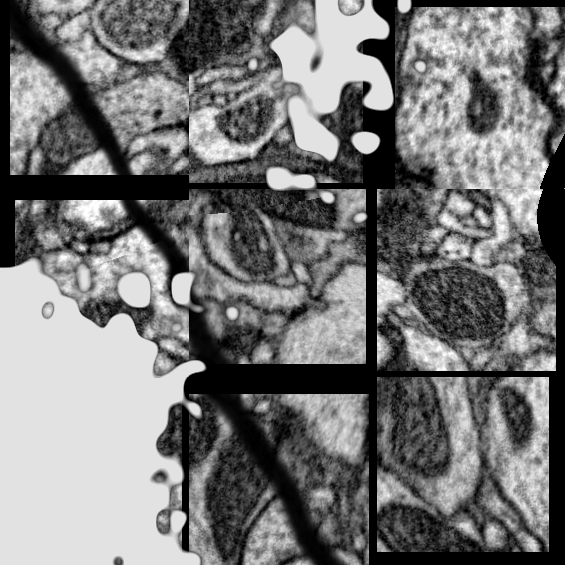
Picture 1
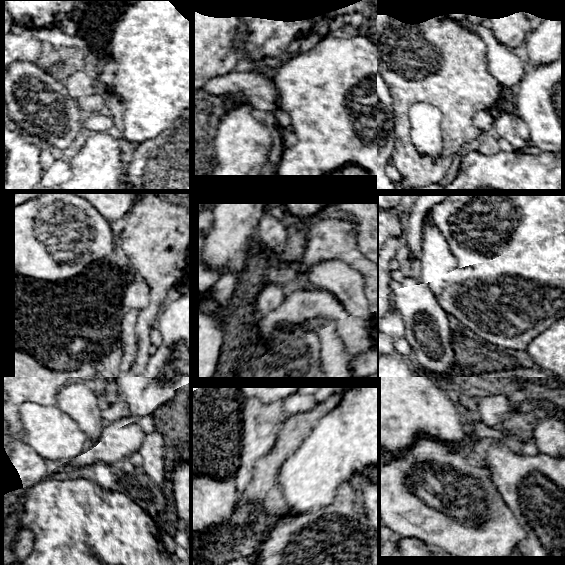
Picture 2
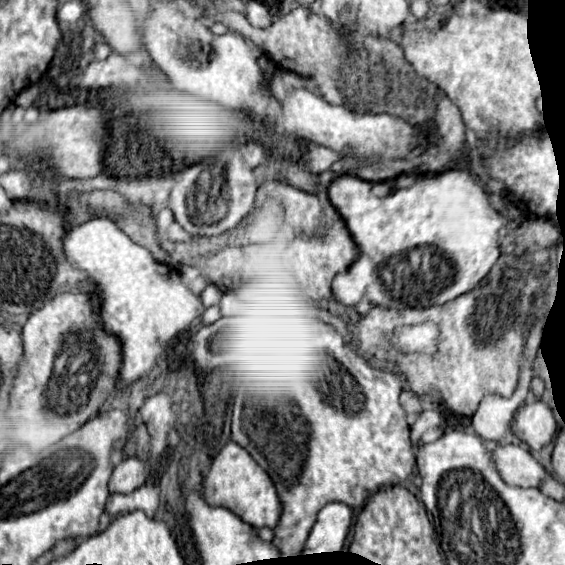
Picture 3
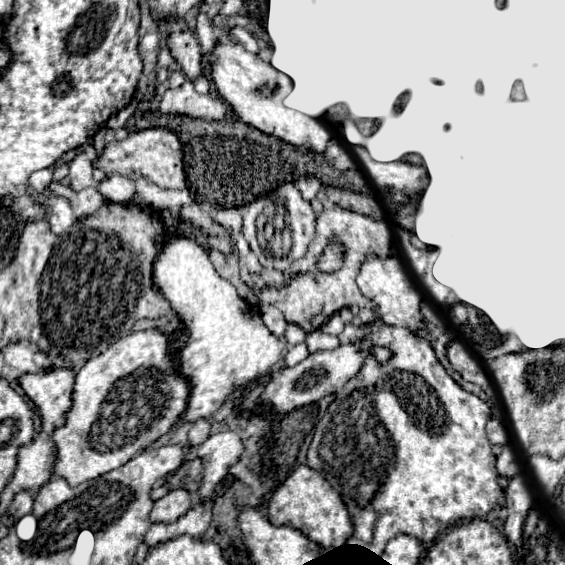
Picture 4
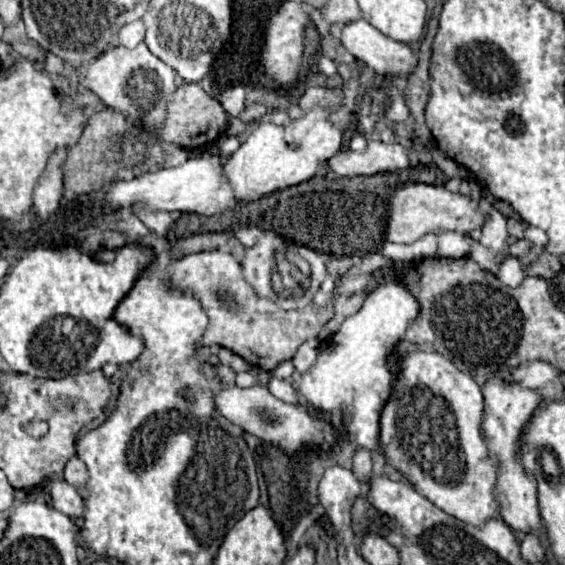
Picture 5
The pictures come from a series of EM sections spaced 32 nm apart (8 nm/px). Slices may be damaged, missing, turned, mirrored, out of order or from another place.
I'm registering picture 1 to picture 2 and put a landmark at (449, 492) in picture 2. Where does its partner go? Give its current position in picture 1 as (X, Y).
(416, 412)

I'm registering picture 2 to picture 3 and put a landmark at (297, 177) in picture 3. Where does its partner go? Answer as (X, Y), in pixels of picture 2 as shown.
(293, 250)

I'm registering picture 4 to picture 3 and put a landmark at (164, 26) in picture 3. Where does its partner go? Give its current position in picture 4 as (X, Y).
(226, 55)

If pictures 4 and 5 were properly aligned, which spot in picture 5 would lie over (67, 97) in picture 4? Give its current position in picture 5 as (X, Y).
(508, 137)

